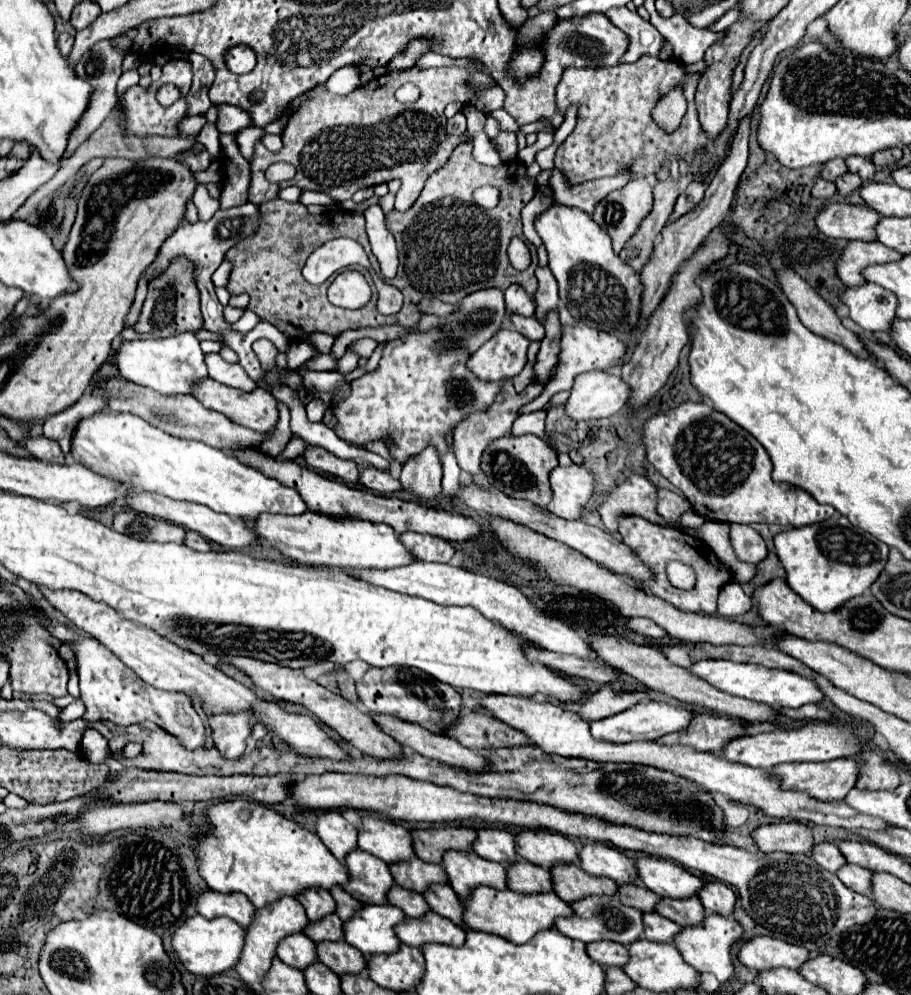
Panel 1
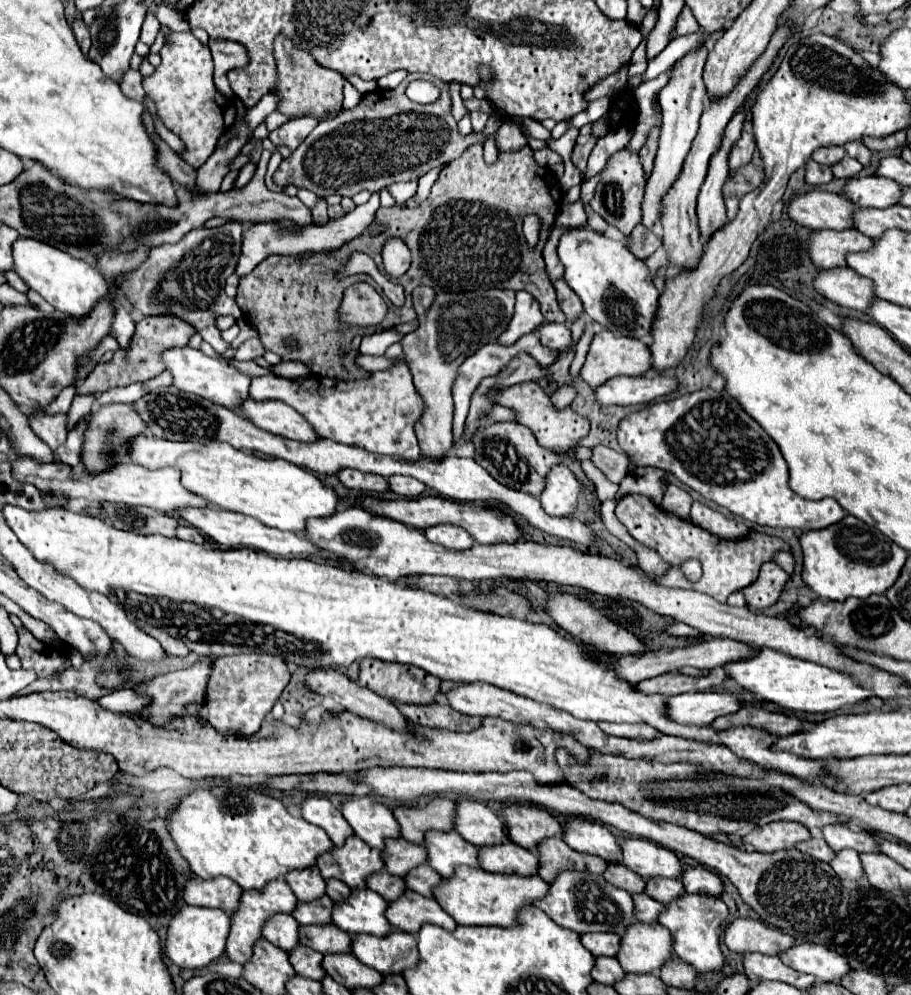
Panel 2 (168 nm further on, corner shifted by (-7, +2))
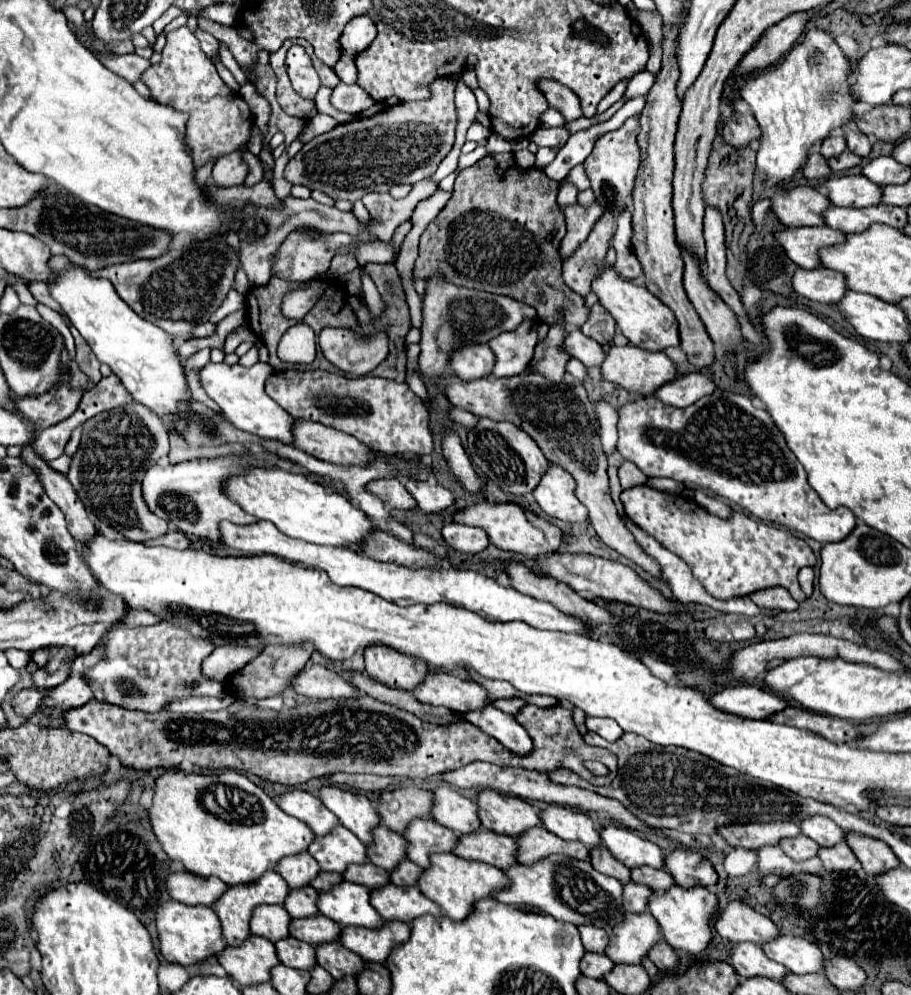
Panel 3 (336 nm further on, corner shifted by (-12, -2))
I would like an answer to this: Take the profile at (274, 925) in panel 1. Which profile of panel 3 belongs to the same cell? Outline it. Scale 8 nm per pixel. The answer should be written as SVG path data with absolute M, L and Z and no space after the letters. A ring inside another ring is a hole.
M268 870L264 872L256 882L250 882L250 884L240 884L240 886L230 886L220 898L218 902L214 904L214 912L218 914L220 918L220 924L222 924L222 934L228 942L228 946L238 946L242 944L250 930L248 930L248 922L250 922L250 916L252 916L252 910L260 904L284 904L284 898L286 898L286 892L288 892L288 884L284 882L284 878L280 878L278 872L274 870Z

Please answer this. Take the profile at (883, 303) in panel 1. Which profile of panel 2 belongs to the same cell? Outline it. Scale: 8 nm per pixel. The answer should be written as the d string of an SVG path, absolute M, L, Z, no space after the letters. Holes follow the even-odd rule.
M851 268L821 270L815 278L815 288L831 302L859 312L867 312L873 300L877 300L875 284L871 284L869 278L855 274Z

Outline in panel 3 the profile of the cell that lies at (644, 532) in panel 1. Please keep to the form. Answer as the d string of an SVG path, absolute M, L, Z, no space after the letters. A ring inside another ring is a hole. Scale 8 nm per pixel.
M646 484L624 490L620 500L628 518L664 544L664 548L684 558L714 598L728 600L748 596L764 588L782 586L796 602L806 600L796 576L800 568L816 566L816 556L802 538L788 530L754 520L740 510L732 510L732 516L722 520L682 494L662 492Z

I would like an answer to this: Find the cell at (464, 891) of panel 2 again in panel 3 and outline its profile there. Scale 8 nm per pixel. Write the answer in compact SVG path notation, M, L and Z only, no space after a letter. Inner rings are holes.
M448 852L448 854L432 854L430 866L424 868L416 884L424 896L428 896L440 906L442 914L454 920L462 920L472 912L472 902L476 902L478 898L492 896L496 888L504 888L508 884L508 878L504 878L502 870L496 866L476 860L462 860L456 854Z

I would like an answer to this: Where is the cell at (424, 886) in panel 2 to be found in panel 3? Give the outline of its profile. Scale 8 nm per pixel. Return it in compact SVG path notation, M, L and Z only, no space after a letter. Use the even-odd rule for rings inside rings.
M406 858L396 866L396 870L390 872L390 882L396 886L412 886L416 884L416 878L420 874L422 874L422 868Z

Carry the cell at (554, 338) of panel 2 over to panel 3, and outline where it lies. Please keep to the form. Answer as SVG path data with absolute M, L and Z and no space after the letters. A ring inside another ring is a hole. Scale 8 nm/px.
M576 330L576 332L568 334L568 342L564 342L564 344L566 344L568 354L578 358L584 366L588 366L588 368L592 368L592 366L600 368L602 366L606 352L602 346L598 350L598 342L594 338L588 338L580 330Z

